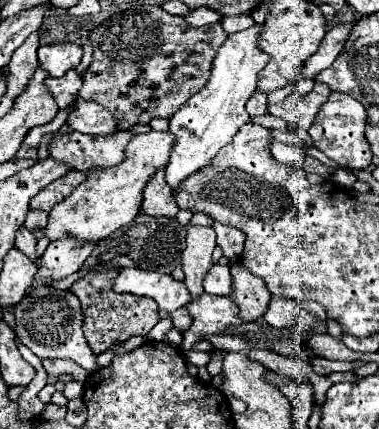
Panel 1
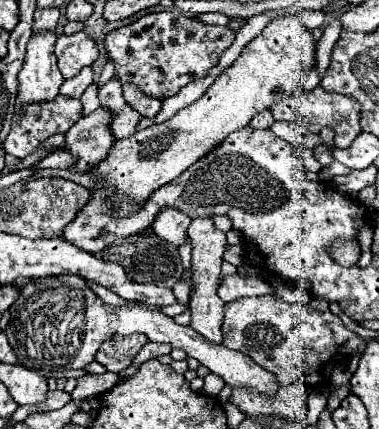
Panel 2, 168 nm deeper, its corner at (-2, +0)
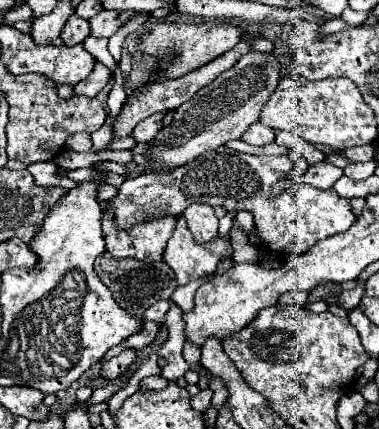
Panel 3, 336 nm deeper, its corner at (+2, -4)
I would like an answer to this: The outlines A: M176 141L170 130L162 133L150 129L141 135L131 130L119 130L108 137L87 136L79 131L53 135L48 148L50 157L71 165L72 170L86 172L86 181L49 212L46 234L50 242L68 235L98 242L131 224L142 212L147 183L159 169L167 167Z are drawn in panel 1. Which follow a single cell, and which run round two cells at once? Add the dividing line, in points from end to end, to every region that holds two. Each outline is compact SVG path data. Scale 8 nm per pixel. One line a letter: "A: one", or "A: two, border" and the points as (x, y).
A: two, border (134, 134), (124, 145), (122, 161), (119, 164), (93, 167), (86, 172)

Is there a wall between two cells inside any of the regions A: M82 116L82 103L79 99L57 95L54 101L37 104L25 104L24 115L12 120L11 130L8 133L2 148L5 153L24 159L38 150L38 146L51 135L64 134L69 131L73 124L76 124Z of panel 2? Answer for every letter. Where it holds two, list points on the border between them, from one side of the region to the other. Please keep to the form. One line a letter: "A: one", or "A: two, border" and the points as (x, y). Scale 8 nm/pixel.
A: one

